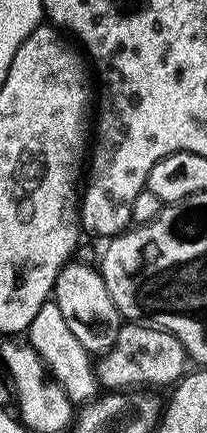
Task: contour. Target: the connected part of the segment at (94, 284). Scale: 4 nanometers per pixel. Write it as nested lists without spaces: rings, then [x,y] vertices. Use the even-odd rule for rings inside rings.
[[[66,263],[57,272],[53,284],[52,300],[63,311],[63,319],[71,327],[75,339],[83,343],[83,347],[91,355],[107,352],[115,343],[117,332],[121,329],[123,318],[118,313],[115,303],[111,303],[111,295],[107,292],[107,283],[103,283],[100,268],[89,265],[73,265]]]

